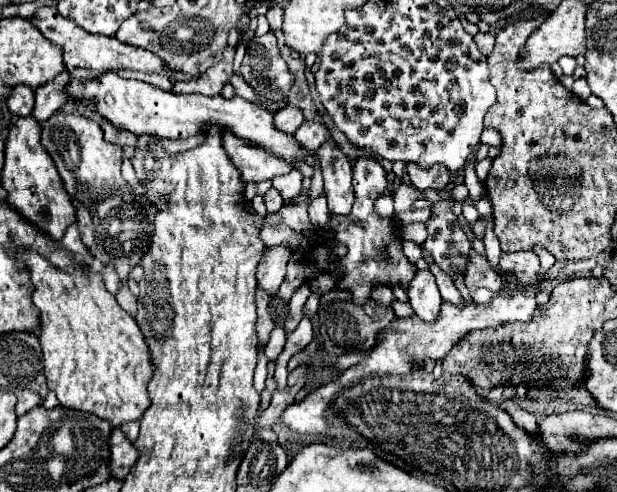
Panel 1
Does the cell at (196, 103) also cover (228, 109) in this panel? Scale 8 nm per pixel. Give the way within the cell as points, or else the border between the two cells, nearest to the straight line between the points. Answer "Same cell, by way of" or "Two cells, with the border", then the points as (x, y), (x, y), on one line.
Same cell, by way of (212, 105)

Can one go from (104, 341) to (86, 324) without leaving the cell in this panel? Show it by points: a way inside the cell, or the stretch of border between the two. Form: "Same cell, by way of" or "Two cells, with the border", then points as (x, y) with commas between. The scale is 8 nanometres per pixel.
Same cell, by way of (94, 333)

